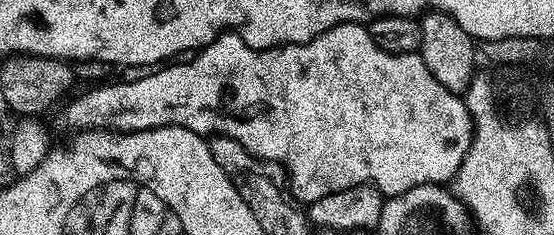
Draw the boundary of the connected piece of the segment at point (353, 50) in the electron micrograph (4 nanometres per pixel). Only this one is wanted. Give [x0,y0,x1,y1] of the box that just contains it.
[61,23,475,203]

